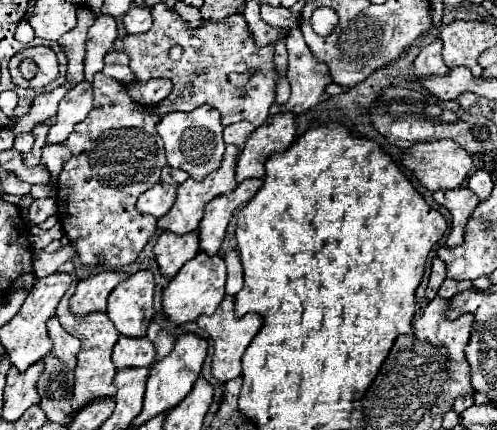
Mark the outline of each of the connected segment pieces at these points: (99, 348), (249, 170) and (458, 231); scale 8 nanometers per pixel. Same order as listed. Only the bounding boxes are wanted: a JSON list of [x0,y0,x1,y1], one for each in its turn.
[[56,261,118,412],[236,112,296,182],[434,188,480,248]]

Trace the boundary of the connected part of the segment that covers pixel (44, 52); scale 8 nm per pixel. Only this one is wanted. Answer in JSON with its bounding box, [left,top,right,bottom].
[10,46,58,90]

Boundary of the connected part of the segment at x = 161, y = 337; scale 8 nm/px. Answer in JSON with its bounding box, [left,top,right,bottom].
[146,320,174,360]

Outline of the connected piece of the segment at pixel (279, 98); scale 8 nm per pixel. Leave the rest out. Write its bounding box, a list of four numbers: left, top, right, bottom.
[275,76,290,105]

